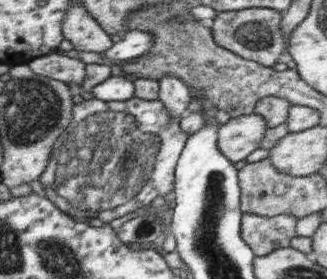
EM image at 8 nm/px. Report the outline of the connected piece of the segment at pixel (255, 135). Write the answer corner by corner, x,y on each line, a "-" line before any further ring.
255,114
230,118
226,124
218,126
218,149
229,159
232,164
245,160
252,151
260,147
262,136
267,130
264,117

